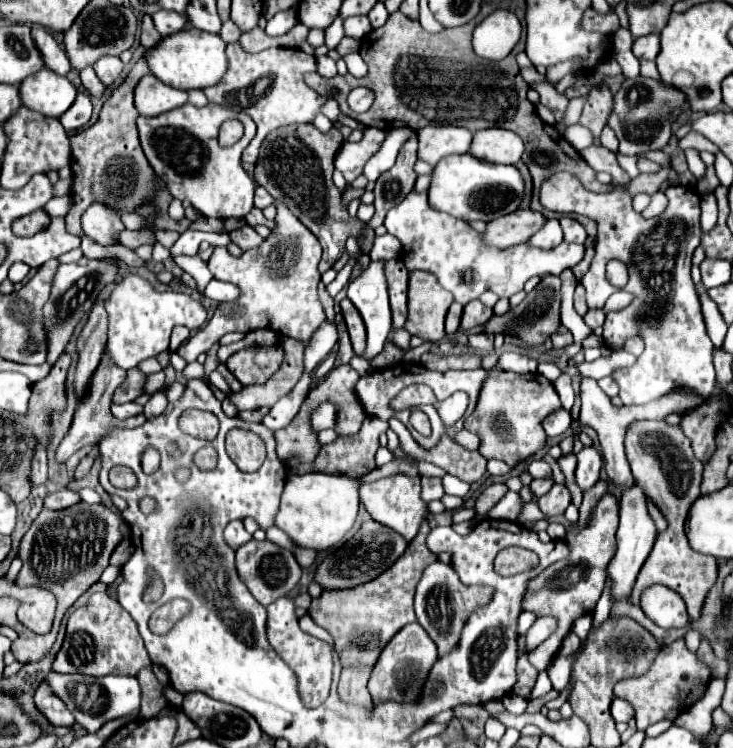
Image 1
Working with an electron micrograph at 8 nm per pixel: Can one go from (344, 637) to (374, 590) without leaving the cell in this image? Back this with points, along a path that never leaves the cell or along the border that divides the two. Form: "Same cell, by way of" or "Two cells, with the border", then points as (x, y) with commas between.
Same cell, by way of (352, 609)

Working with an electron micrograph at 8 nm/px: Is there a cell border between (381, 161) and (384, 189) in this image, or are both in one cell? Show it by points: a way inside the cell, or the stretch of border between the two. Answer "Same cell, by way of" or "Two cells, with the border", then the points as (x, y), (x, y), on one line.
Two cells, with the border (376, 182), (385, 171), (388, 171), (395, 165), (401, 145), (411, 135), (416, 133)

